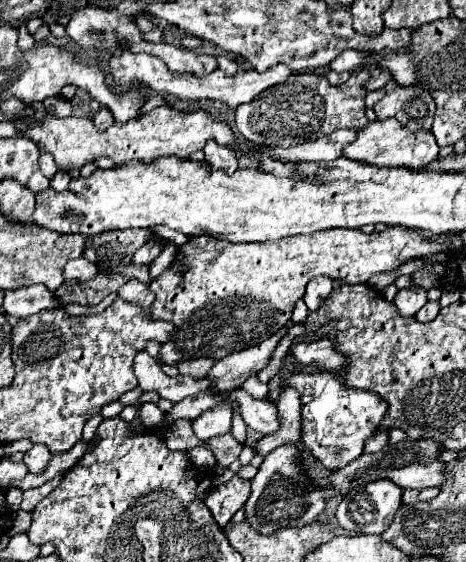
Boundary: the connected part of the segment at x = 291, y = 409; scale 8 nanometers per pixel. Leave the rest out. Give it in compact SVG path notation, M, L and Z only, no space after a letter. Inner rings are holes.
M284 386L283 393L277 401L278 418L280 429L266 435L264 439L260 439L254 449L260 455L268 455L272 449L286 445L286 443L294 443L298 445L301 439L301 415L300 415L300 393L294 388Z

